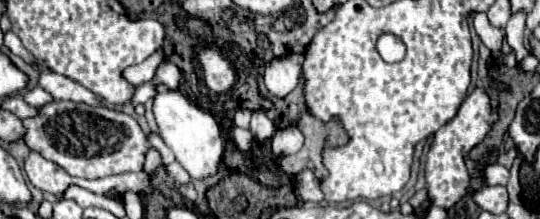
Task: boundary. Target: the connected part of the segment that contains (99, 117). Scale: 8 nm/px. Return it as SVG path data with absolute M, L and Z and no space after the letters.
M52 100L38 108L38 114L24 118L24 142L30 150L58 164L72 176L104 178L110 174L138 172L144 168L144 158L150 148L146 134L138 122L108 106L88 106L68 100Z

